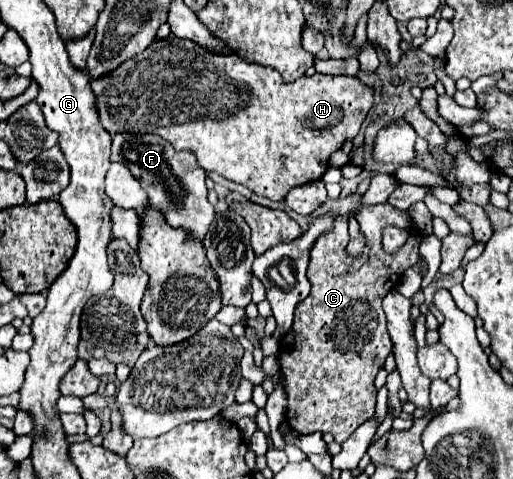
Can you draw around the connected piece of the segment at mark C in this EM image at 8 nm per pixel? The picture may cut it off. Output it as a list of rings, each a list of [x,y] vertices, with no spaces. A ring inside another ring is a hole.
[[[389,203],[371,205],[369,209],[361,209],[356,217],[361,233],[366,238],[366,247],[361,259],[351,259],[345,253],[349,235],[347,235],[347,217],[337,217],[335,229],[327,235],[317,239],[307,277],[311,281],[311,293],[297,305],[295,321],[285,339],[279,341],[279,365],[281,373],[285,375],[285,393],[289,399],[287,405],[287,423],[295,433],[313,433],[323,431],[331,433],[337,443],[343,443],[361,423],[365,423],[375,413],[375,375],[383,367],[387,355],[393,351],[393,343],[389,343],[389,331],[385,327],[385,313],[382,309],[382,300],[396,284],[400,283],[402,274],[407,267],[411,267],[419,260],[419,246],[421,237],[411,237],[397,255],[387,255],[381,245],[381,231],[385,225],[399,225],[409,227],[411,217],[405,211],[395,209]]]

